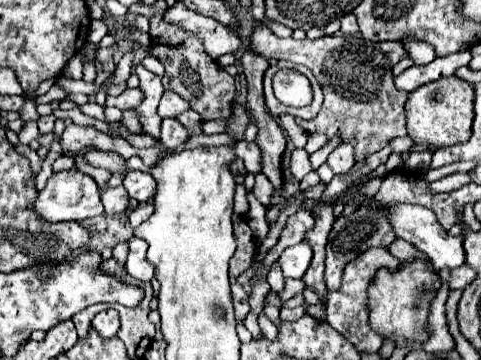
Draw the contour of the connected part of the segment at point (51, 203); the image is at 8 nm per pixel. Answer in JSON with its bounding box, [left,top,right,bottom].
[33,168,103,222]

